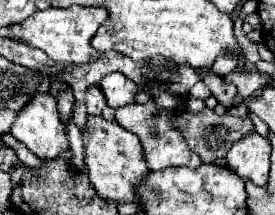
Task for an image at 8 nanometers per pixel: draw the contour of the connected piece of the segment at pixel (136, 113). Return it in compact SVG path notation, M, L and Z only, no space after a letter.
M150 100L145 104L130 104L115 110L115 121L119 123L123 129L139 135L143 147L145 147L145 161L151 169L165 169L171 165L185 165L185 167L197 167L199 155L195 155L185 137L177 133L177 129L173 127L173 119L170 119L172 110L159 107L155 101Z

